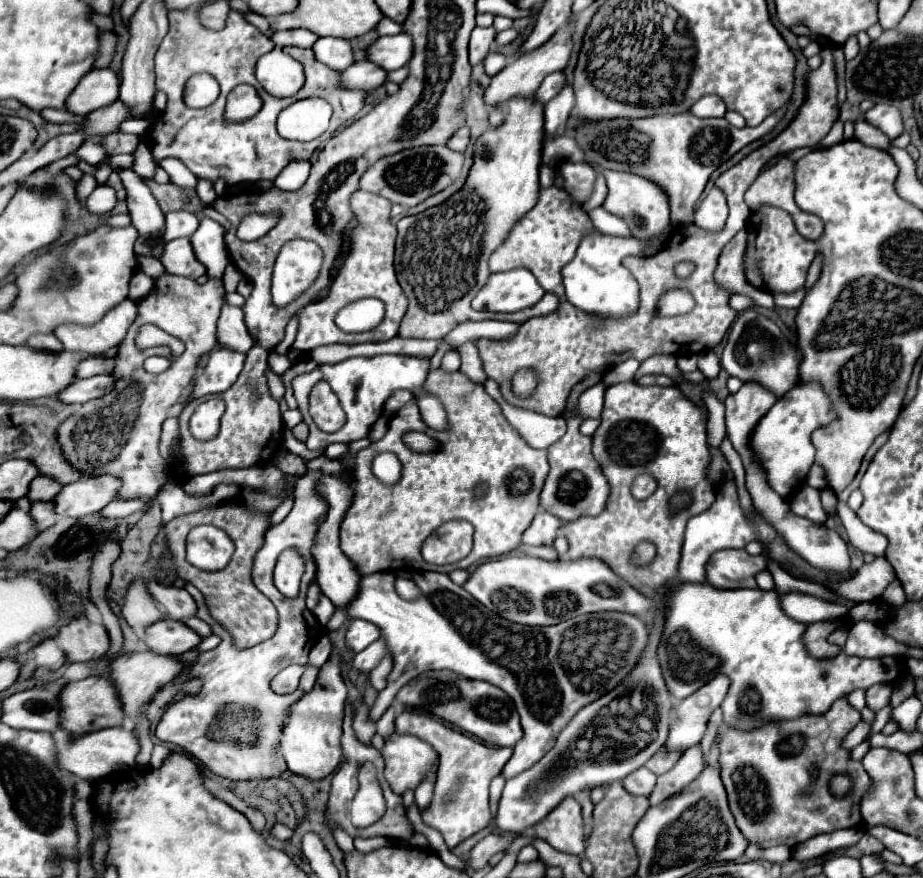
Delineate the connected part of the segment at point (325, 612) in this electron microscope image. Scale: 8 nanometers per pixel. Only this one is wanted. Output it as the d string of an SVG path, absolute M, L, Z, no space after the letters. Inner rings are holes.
M321 593L321 599L319 599L319 605L315 607L315 617L319 619L319 623L321 625L327 625L327 621L329 621L329 617L333 615L333 611L335 611L335 607L333 607L333 603L331 603L331 599L327 599L327 595L323 595Z

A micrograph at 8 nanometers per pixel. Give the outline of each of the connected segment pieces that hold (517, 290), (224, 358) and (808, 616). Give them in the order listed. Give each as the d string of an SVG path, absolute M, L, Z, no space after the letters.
M528 269L491 273L487 285L473 299L477 311L519 311L536 304L545 294Z
M213 349L203 369L195 377L193 397L217 395L227 391L237 381L243 363L245 363L243 353L235 353L229 349Z
M787 591L779 595L781 607L783 611L801 623L813 623L813 621L825 621L825 619L833 619L833 617L843 617L847 615L847 607L843 605L835 605L823 599L817 599L809 593L801 593L801 591Z

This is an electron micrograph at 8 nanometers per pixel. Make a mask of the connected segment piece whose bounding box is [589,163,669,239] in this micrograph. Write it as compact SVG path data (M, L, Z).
M589 163L596 171L605 175L607 179L607 199L603 203L603 209L621 217L629 229L633 231L633 235L637 239L651 239L651 237L663 237L669 233L669 207L667 207L667 193L657 185L651 183L649 179L643 179L641 175L633 175L633 173L619 173L619 171L611 171L601 169L594 163Z

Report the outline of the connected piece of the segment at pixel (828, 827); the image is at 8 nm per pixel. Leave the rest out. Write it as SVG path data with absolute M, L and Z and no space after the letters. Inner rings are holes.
M839 697L825 715L767 723L757 731L719 731L721 779L737 827L751 845L763 849L785 845L793 849L813 835L863 825L859 803L873 787L873 779L869 779L863 763L851 759L851 751L841 745L859 721L861 713L847 697ZM811 767L815 775L811 775ZM841 771L855 779L855 791L847 799L835 799L829 793L829 779ZM811 785L813 791L809 791Z

